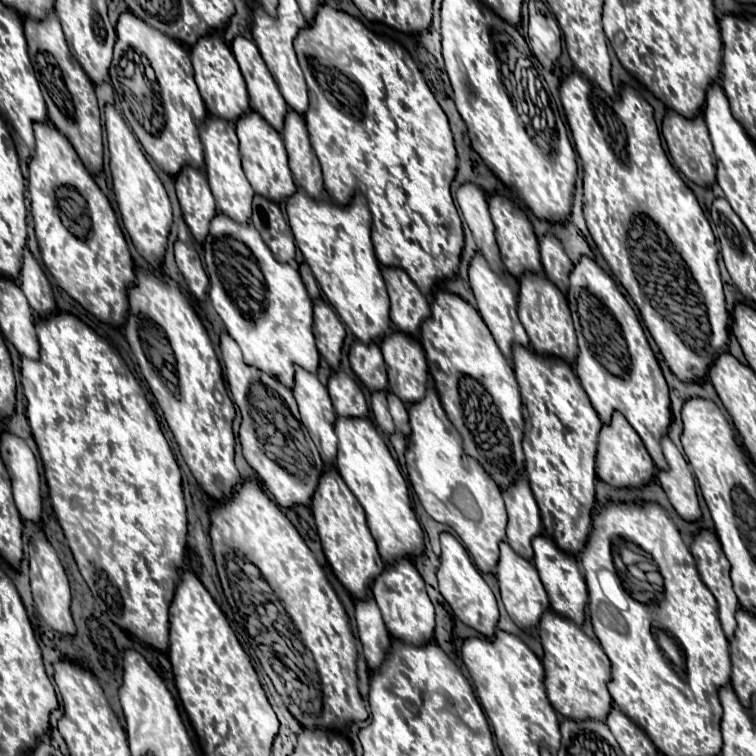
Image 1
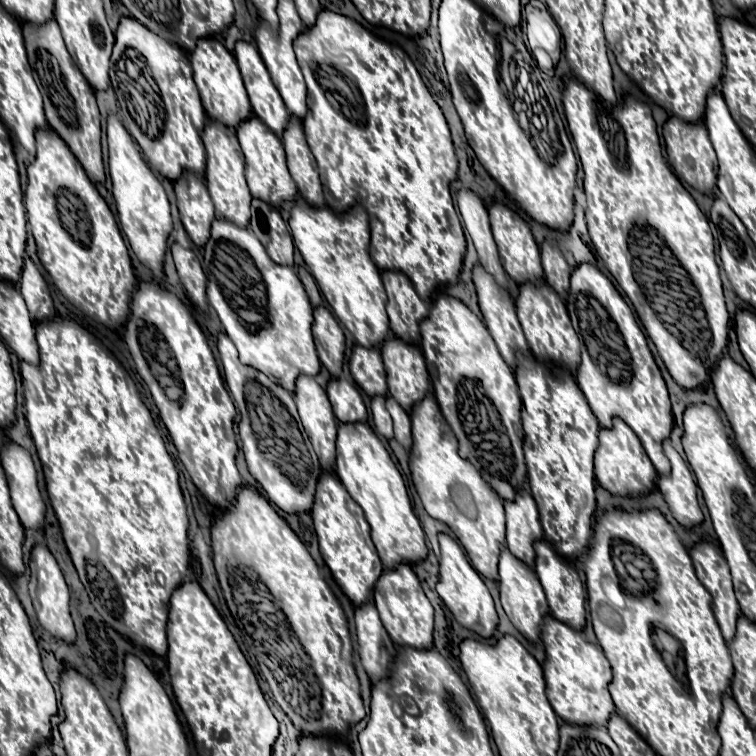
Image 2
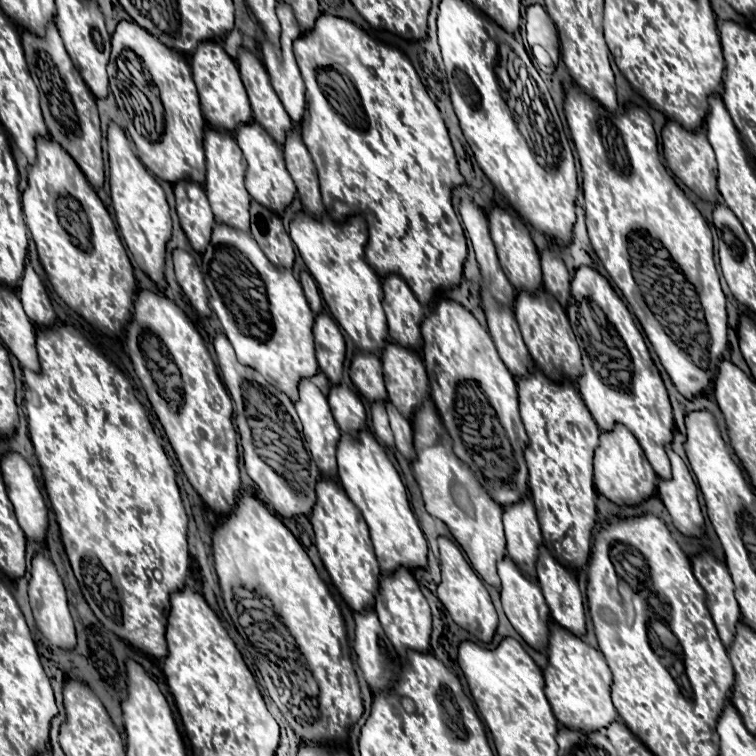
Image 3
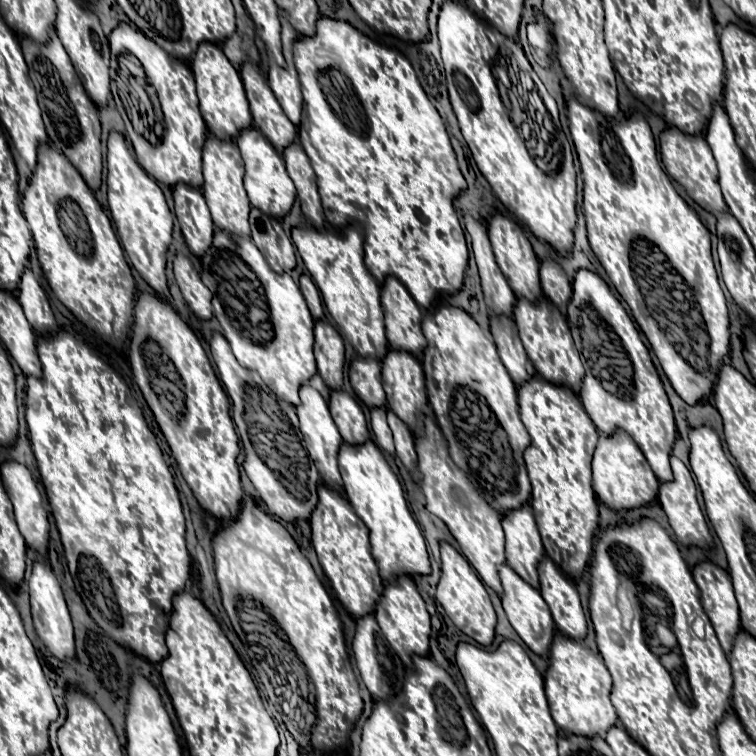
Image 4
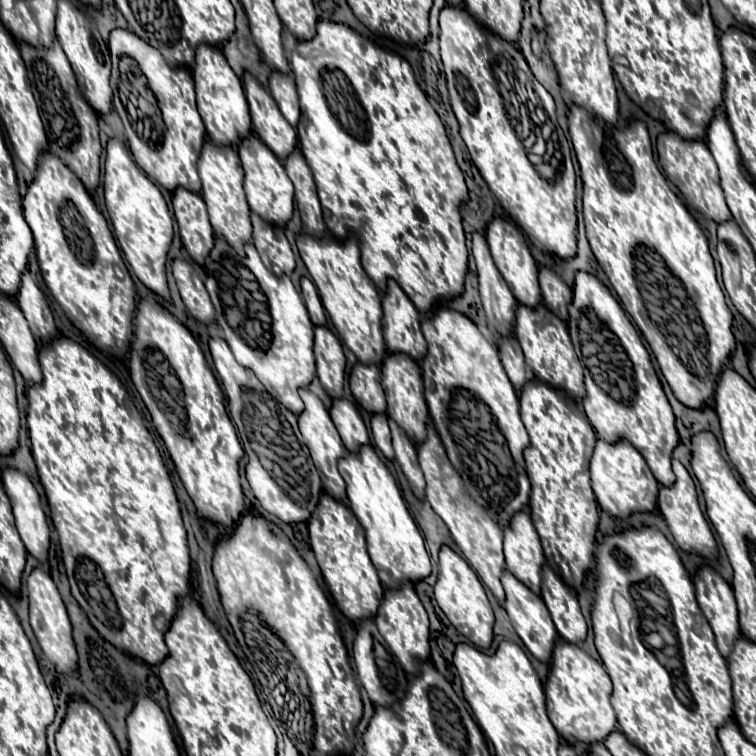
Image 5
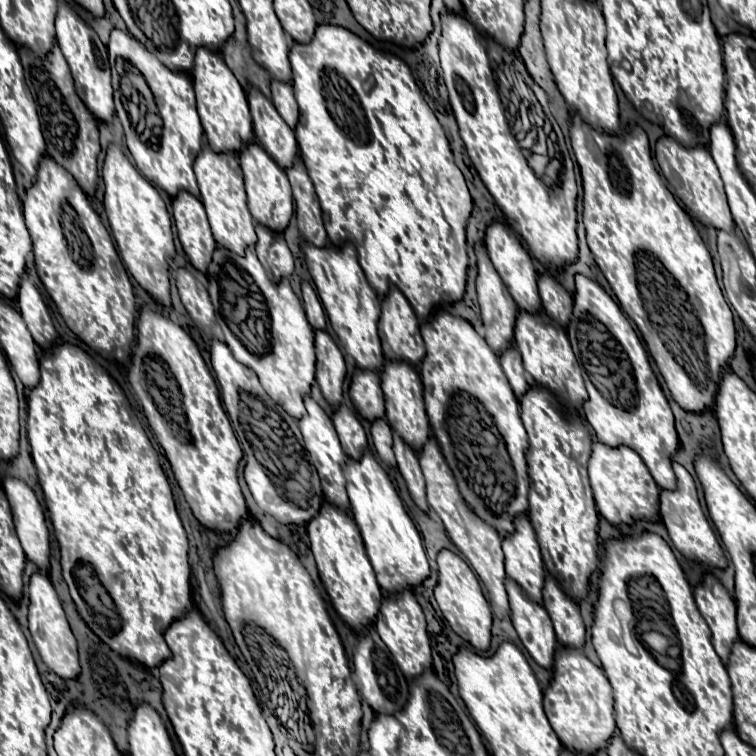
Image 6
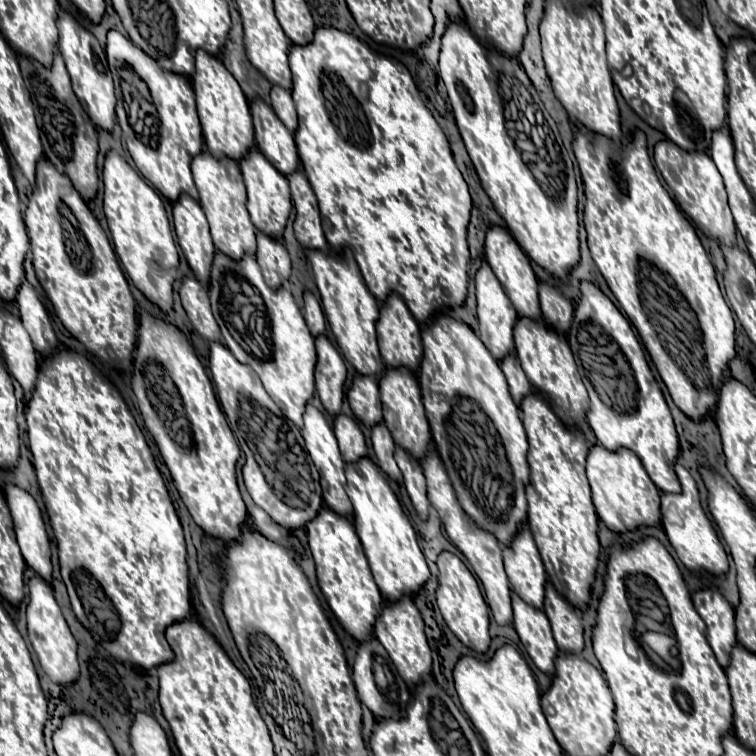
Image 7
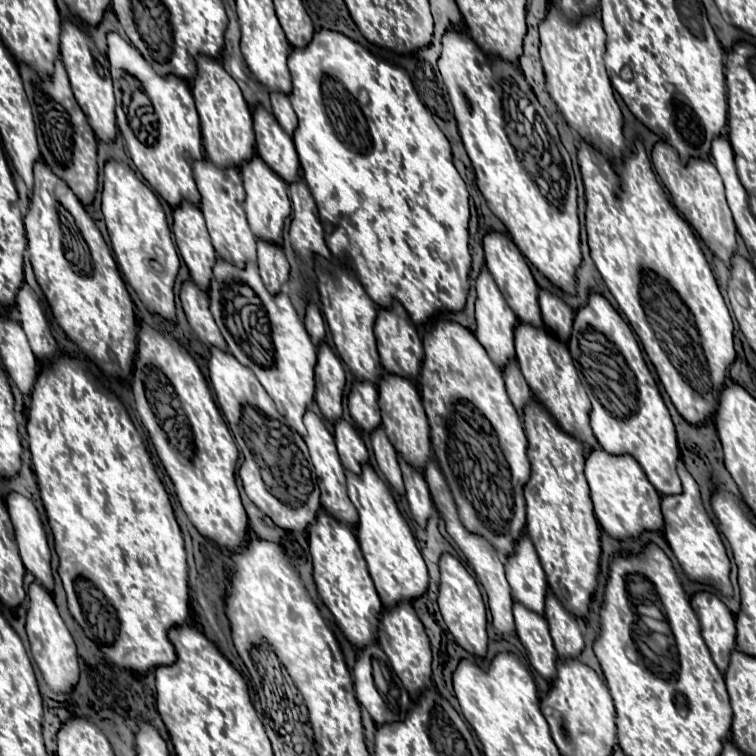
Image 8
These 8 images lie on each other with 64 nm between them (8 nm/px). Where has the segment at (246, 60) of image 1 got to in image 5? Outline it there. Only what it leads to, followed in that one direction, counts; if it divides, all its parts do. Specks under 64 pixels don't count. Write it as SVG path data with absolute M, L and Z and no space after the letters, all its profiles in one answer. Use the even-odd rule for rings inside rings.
M244 72L242 80L250 104L254 134L258 134L262 142L284 162L298 144L296 130L286 122L274 98L264 90L264 86L250 72Z

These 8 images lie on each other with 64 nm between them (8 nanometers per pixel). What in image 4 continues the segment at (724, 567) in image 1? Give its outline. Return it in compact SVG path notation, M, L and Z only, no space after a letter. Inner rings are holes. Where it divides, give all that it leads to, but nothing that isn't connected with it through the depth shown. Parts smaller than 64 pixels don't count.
M700 562L692 570L702 594L702 606L718 634L724 652L732 650L732 640L740 632L740 614L734 588L726 570L712 562Z

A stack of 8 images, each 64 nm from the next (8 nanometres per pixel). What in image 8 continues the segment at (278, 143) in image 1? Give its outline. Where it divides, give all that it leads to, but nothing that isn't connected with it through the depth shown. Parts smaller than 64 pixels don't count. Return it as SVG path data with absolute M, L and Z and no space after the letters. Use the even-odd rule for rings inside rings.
M254 156L246 164L242 164L240 172L242 172L244 188L246 188L244 210L246 210L252 232L256 234L256 238L282 244L282 226L292 210L290 200L288 200L288 184L274 170L270 170L270 166L260 156Z

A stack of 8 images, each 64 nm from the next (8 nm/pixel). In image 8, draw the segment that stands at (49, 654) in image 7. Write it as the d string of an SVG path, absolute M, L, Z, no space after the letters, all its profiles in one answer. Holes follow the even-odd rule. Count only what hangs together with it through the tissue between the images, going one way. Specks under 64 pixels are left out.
M38 582L30 584L28 596L30 596L30 604L28 604L28 614L26 614L26 632L30 638L32 656L40 672L44 674L46 684L54 692L70 692L72 686L78 682L78 658L76 658L74 638L70 636L64 620L60 618L52 596Z

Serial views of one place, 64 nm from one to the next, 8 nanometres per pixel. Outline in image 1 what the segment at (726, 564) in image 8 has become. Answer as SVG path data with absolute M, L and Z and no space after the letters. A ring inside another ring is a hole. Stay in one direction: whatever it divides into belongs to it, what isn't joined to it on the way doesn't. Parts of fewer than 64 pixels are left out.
M668 436L662 438L662 450L668 462L668 470L658 472L658 482L668 494L670 504L676 508L676 512L692 522L702 516L700 506L698 506L698 496L696 496L696 480L690 472L688 462L680 454L680 450L672 444Z

